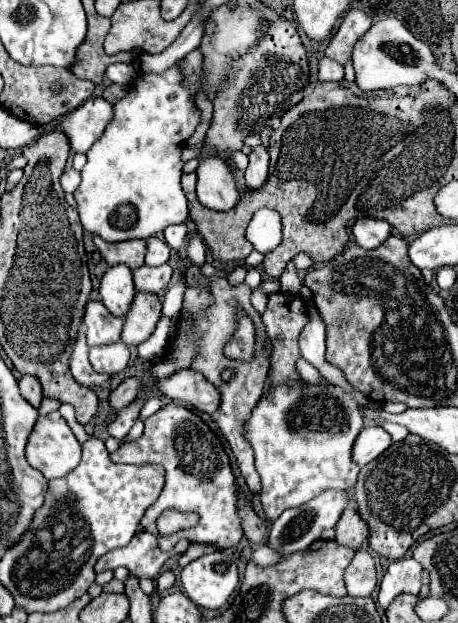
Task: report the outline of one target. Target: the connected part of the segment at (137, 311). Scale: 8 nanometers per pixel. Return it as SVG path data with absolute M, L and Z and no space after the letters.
M137 293L135 301L125 315L121 341L125 345L141 345L151 337L161 317L161 301L153 293Z

